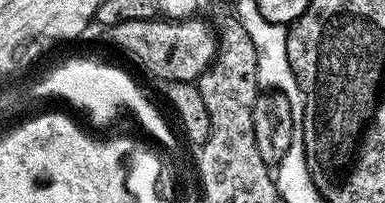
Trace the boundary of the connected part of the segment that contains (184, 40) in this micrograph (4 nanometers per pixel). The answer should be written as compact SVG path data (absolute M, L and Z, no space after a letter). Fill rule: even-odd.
M200 18L190 20L154 20L115 24L99 24L101 39L113 44L125 53L137 58L138 64L151 76L162 82L189 83L198 81L199 76L211 65L216 52L216 35L207 29L207 24Z

